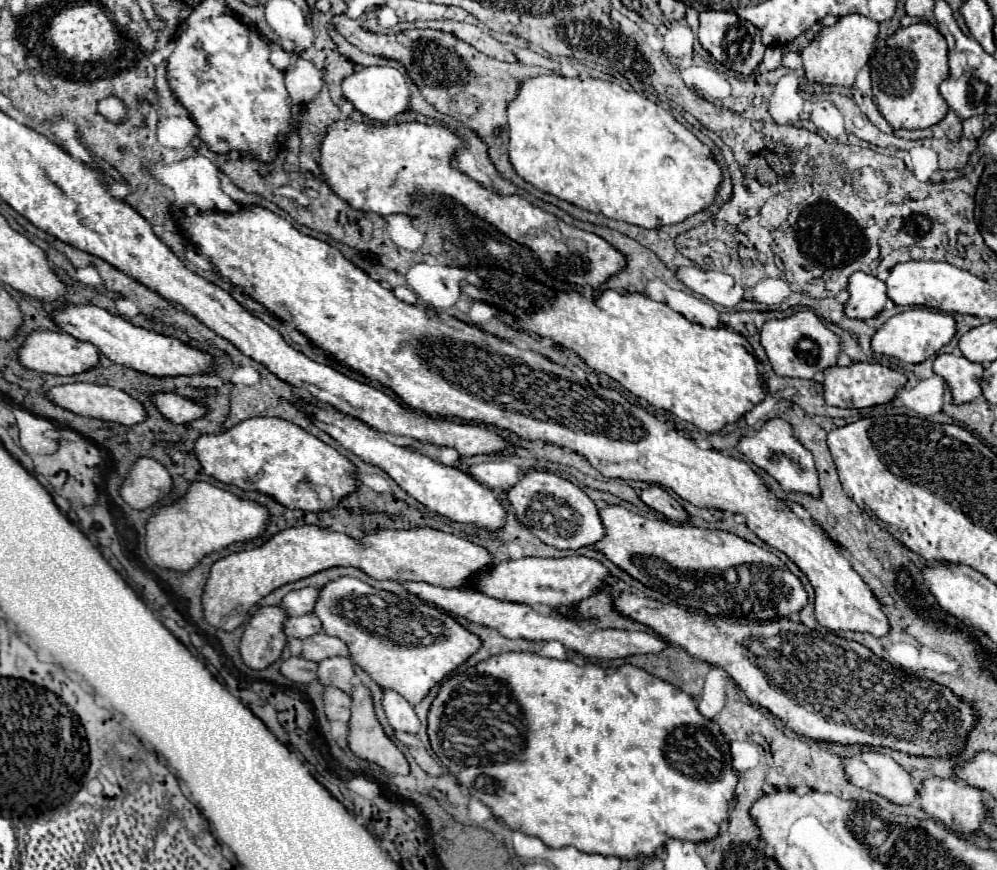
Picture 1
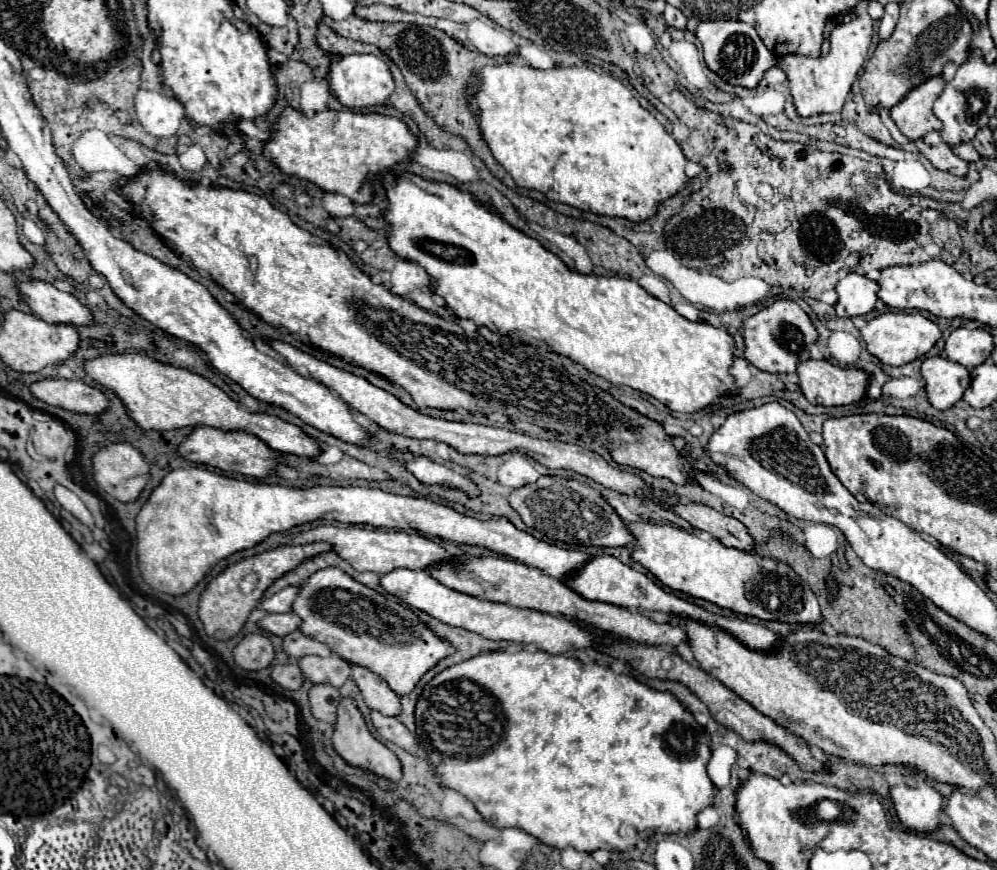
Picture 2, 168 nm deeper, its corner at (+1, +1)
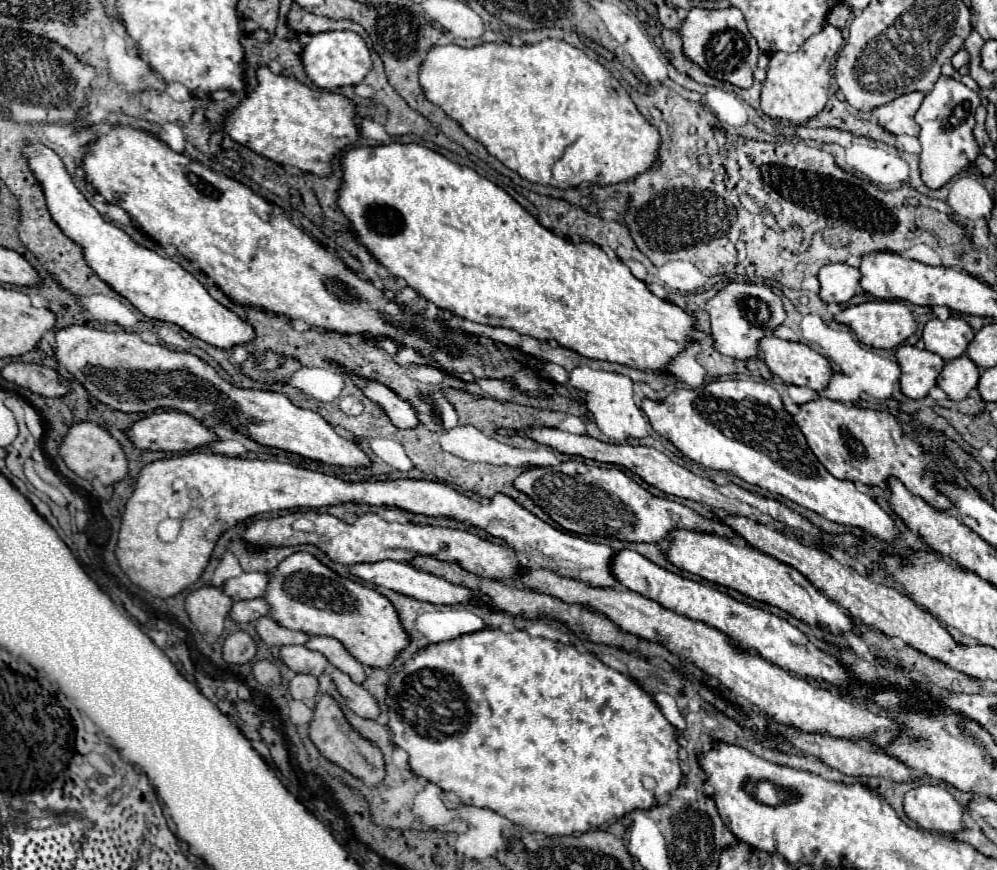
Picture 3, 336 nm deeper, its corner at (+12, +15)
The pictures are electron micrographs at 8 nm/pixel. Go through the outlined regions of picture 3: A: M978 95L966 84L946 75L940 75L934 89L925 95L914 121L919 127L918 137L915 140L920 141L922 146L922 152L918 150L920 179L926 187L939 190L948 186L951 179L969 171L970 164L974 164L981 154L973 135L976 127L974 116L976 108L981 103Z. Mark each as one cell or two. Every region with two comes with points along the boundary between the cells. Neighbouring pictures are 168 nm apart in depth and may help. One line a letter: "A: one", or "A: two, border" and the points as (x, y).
A: one

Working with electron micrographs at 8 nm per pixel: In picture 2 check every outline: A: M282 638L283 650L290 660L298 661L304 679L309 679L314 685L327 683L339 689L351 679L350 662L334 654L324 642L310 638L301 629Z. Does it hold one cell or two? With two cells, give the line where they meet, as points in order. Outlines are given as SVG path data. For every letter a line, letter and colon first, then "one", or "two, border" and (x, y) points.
A: two, border (333, 653), (327, 656), (310, 654), (297, 660)

